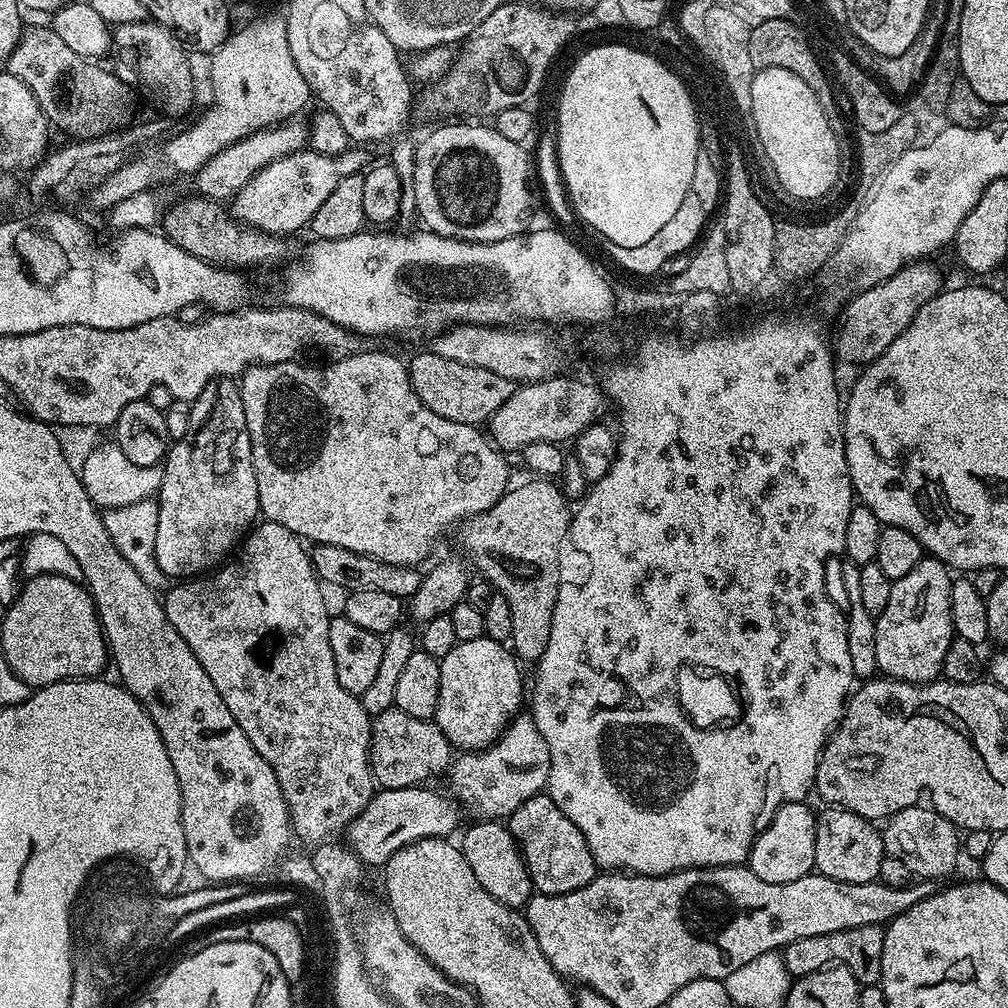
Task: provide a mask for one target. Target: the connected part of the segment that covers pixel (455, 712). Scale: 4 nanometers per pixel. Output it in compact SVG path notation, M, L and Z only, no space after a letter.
M486 635L474 638L474 642L458 642L454 650L450 650L450 654L440 661L438 710L434 719L453 749L478 752L490 747L504 733L511 720L521 711L520 703L526 700L526 684L524 688L520 667L521 661L505 645L494 642Z

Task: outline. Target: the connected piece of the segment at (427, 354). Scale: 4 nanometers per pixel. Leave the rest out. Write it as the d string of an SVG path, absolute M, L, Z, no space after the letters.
M425 350L417 354L413 360L407 361L408 377L422 402L434 410L434 414L442 414L442 418L450 418L450 422L462 422L480 426L491 421L492 415L502 406L514 391L513 381L499 376L494 370L482 370L478 366L466 366L462 362L450 362L450 358L442 358L438 353Z

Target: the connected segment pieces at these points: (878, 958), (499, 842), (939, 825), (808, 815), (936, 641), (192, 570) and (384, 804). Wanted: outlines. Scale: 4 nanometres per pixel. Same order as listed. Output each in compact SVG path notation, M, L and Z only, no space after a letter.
M879 924L858 926L854 930L842 930L834 934L818 934L814 938L798 938L798 942L790 942L782 950L784 968L789 977L799 978L823 968L843 966L850 970L850 974L854 974L857 984L874 984L880 979L883 945L884 928Z
M485 820L473 825L465 834L464 841L459 841L458 847L464 853L466 862L470 862L474 878L478 878L478 882L482 882L486 891L494 898L498 898L498 902L502 902L507 908L523 909L529 898L534 895L534 889L516 840L503 823Z
M931 806L907 808L889 816L882 828L884 851L899 858L912 871L913 877L928 882L937 882L948 876L962 860L962 836L955 824L951 824Z
M807 803L784 804L776 811L774 818L766 826L766 830L762 830L756 835L756 840L752 844L752 849L748 855L746 864L752 869L754 874L758 874L758 878L762 878L762 882L795 882L797 878L809 875L816 867L816 859L814 858L814 834L816 833L816 817L815 811L808 809Z
M925 558L906 574L906 578L892 581L890 602L886 610L875 617L876 653L878 669L885 677L893 680L905 680L911 684L930 684L942 673L942 658L946 658L946 646L954 639L952 619L950 618L950 586L954 579L947 564L941 560Z
M232 378L212 380L206 390L202 390L202 394L191 401L191 406L190 430L186 438L175 441L169 447L162 465L164 477L158 493L160 510L154 552L158 566L169 578L196 578L223 565L261 515L252 443L246 426L246 410L242 406L239 383Z
M432 786L385 788L370 798L366 810L354 818L346 829L346 844L366 866L383 866L402 846L419 840L448 838L460 824L462 809L451 795L435 792Z

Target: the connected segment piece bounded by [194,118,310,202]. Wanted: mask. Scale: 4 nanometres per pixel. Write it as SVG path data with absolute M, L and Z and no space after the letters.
M293 118L275 127L264 128L260 132L252 133L233 145L226 147L221 153L202 166L200 172L195 173L195 191L199 195L215 202L228 202L237 192L246 186L246 182L258 170L270 166L272 162L290 156L295 152L303 152L310 144L310 128L300 118Z

